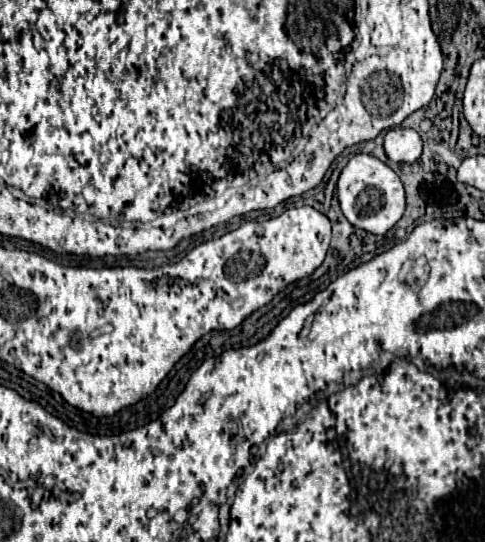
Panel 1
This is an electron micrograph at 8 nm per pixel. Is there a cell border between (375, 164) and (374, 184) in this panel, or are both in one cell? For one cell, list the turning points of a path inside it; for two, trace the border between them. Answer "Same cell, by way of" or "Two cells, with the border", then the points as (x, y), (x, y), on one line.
Same cell, by way of (379, 175)

